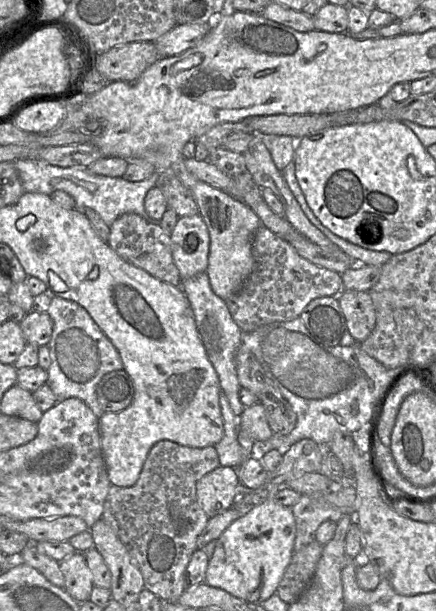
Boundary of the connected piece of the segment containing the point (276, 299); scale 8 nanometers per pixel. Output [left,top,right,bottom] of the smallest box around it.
[225,225,343,332]

